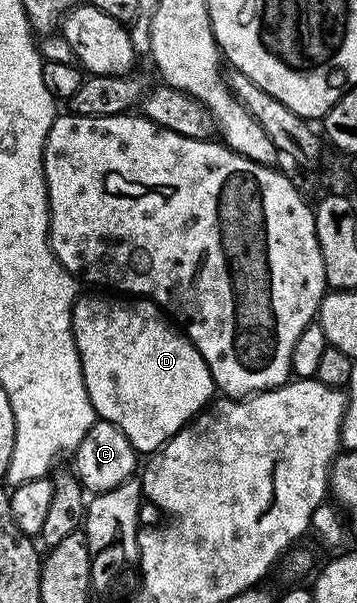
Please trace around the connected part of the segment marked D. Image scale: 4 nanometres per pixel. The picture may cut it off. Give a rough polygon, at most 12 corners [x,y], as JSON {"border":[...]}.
{"border":[[77,297],[97,415],[148,456],[213,401],[163,309]]}

